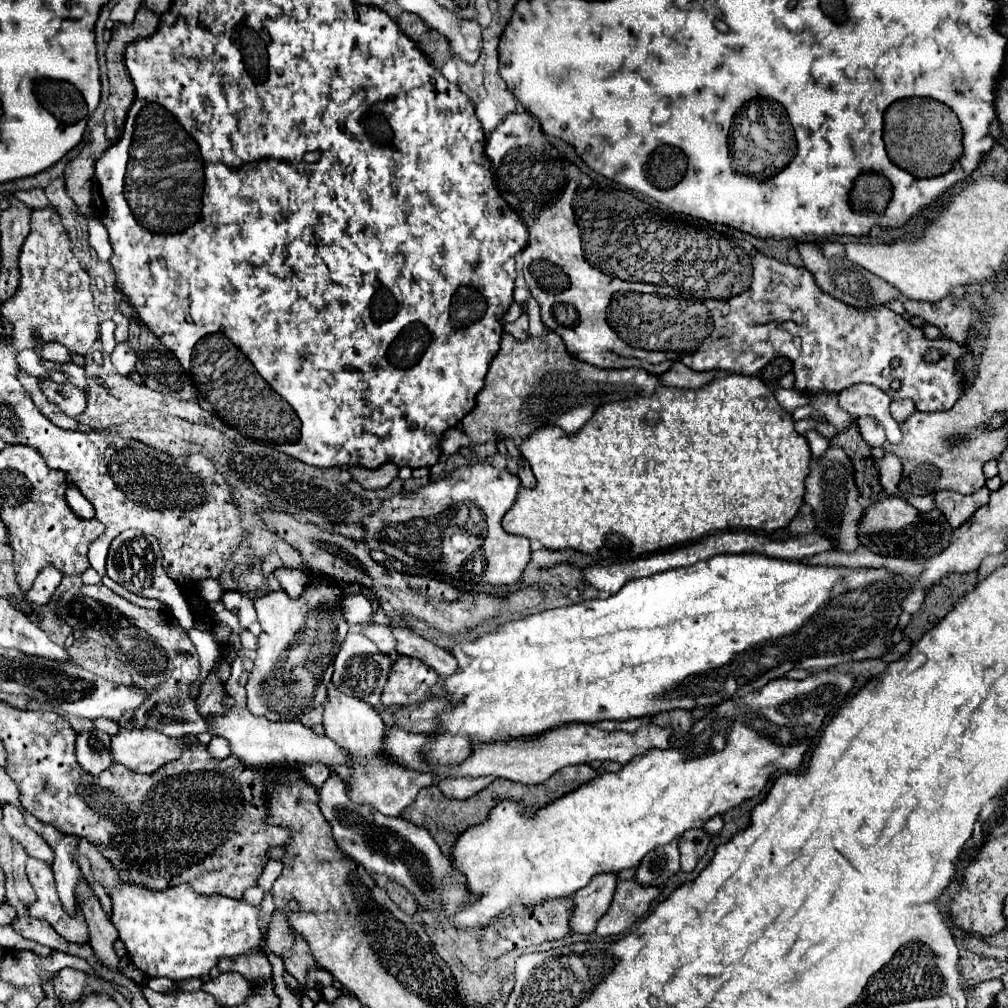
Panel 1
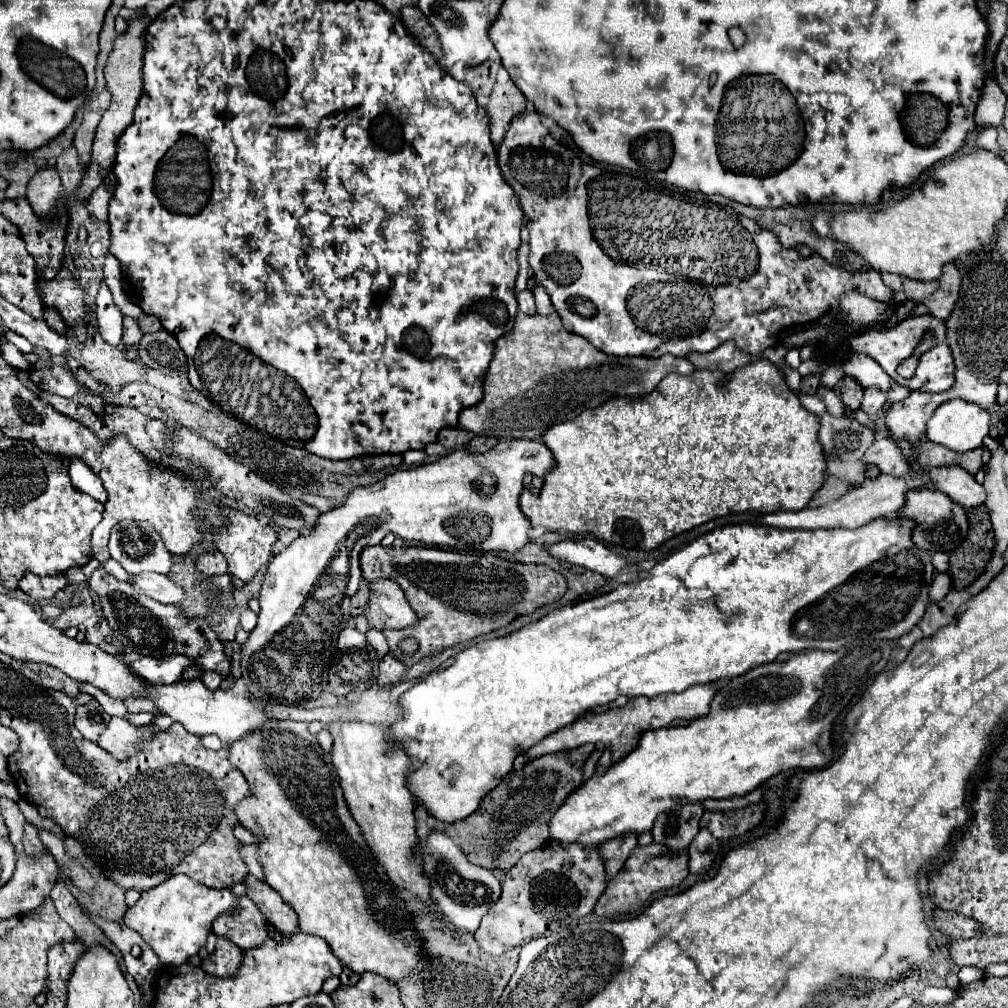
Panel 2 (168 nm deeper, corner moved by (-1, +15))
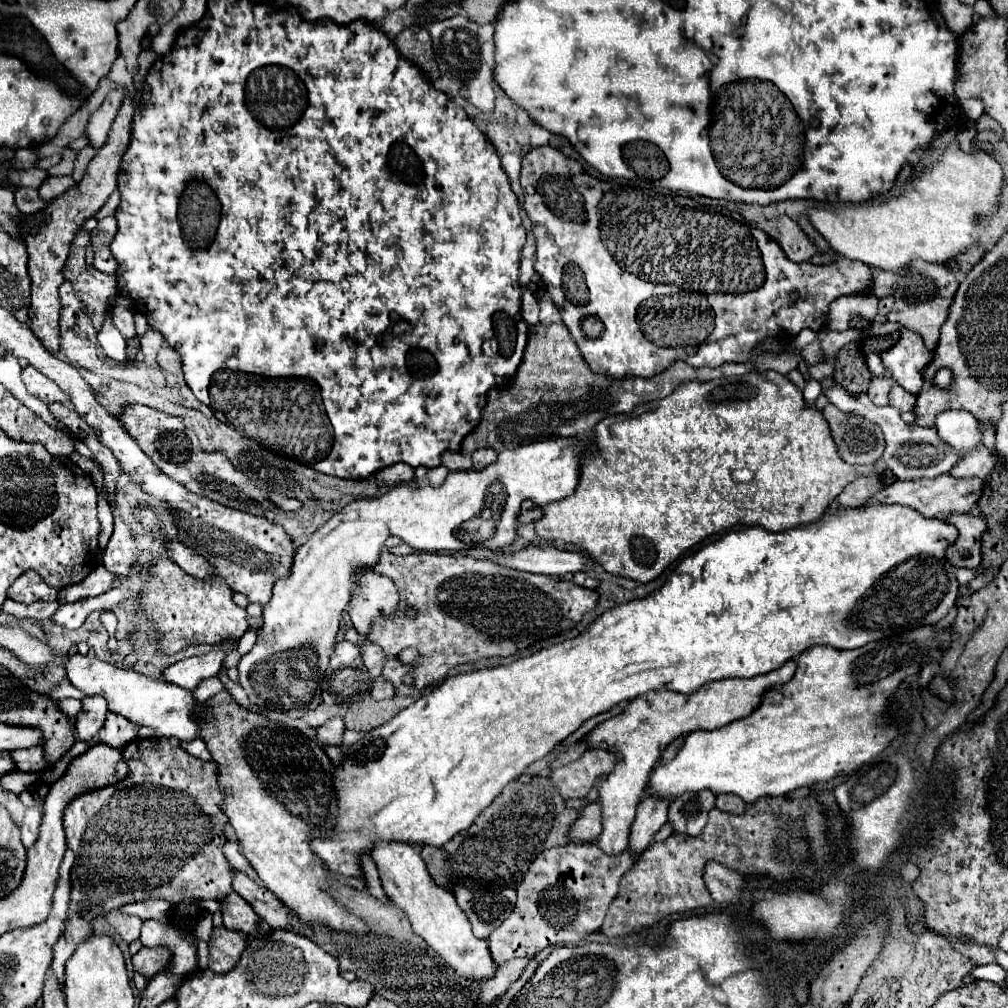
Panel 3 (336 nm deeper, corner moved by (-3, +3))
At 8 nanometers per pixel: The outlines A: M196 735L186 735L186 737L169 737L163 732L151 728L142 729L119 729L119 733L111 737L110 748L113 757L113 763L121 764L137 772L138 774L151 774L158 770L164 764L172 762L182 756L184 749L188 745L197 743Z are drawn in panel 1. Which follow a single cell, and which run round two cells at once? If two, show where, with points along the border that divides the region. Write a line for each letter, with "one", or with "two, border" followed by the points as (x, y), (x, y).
A: one

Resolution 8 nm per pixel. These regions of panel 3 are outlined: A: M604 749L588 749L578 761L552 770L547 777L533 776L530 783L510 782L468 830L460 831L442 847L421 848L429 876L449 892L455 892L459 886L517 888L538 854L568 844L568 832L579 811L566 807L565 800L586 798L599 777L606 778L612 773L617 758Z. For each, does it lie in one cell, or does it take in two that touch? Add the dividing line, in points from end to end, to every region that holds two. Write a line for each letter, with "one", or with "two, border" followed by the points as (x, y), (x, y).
A: two, border (549, 776), (551, 783), (564, 800)

